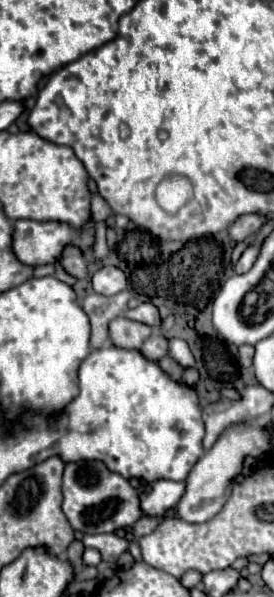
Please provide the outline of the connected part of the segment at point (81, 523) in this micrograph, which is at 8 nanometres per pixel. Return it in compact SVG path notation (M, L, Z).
M73 461L73 463L67 463L65 475L63 475L63 513L75 531L113 533L115 529L131 527L141 517L141 507L139 507L139 495L129 485L129 481L119 473L109 471L103 465L103 461Z

